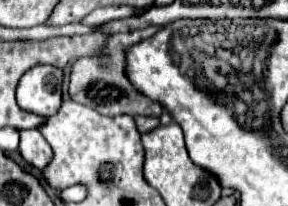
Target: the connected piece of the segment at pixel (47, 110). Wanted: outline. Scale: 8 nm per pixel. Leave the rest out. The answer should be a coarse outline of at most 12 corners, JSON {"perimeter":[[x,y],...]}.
{"perimeter":[[35,66],[17,86],[17,104],[37,116],[61,106],[63,72]]}

